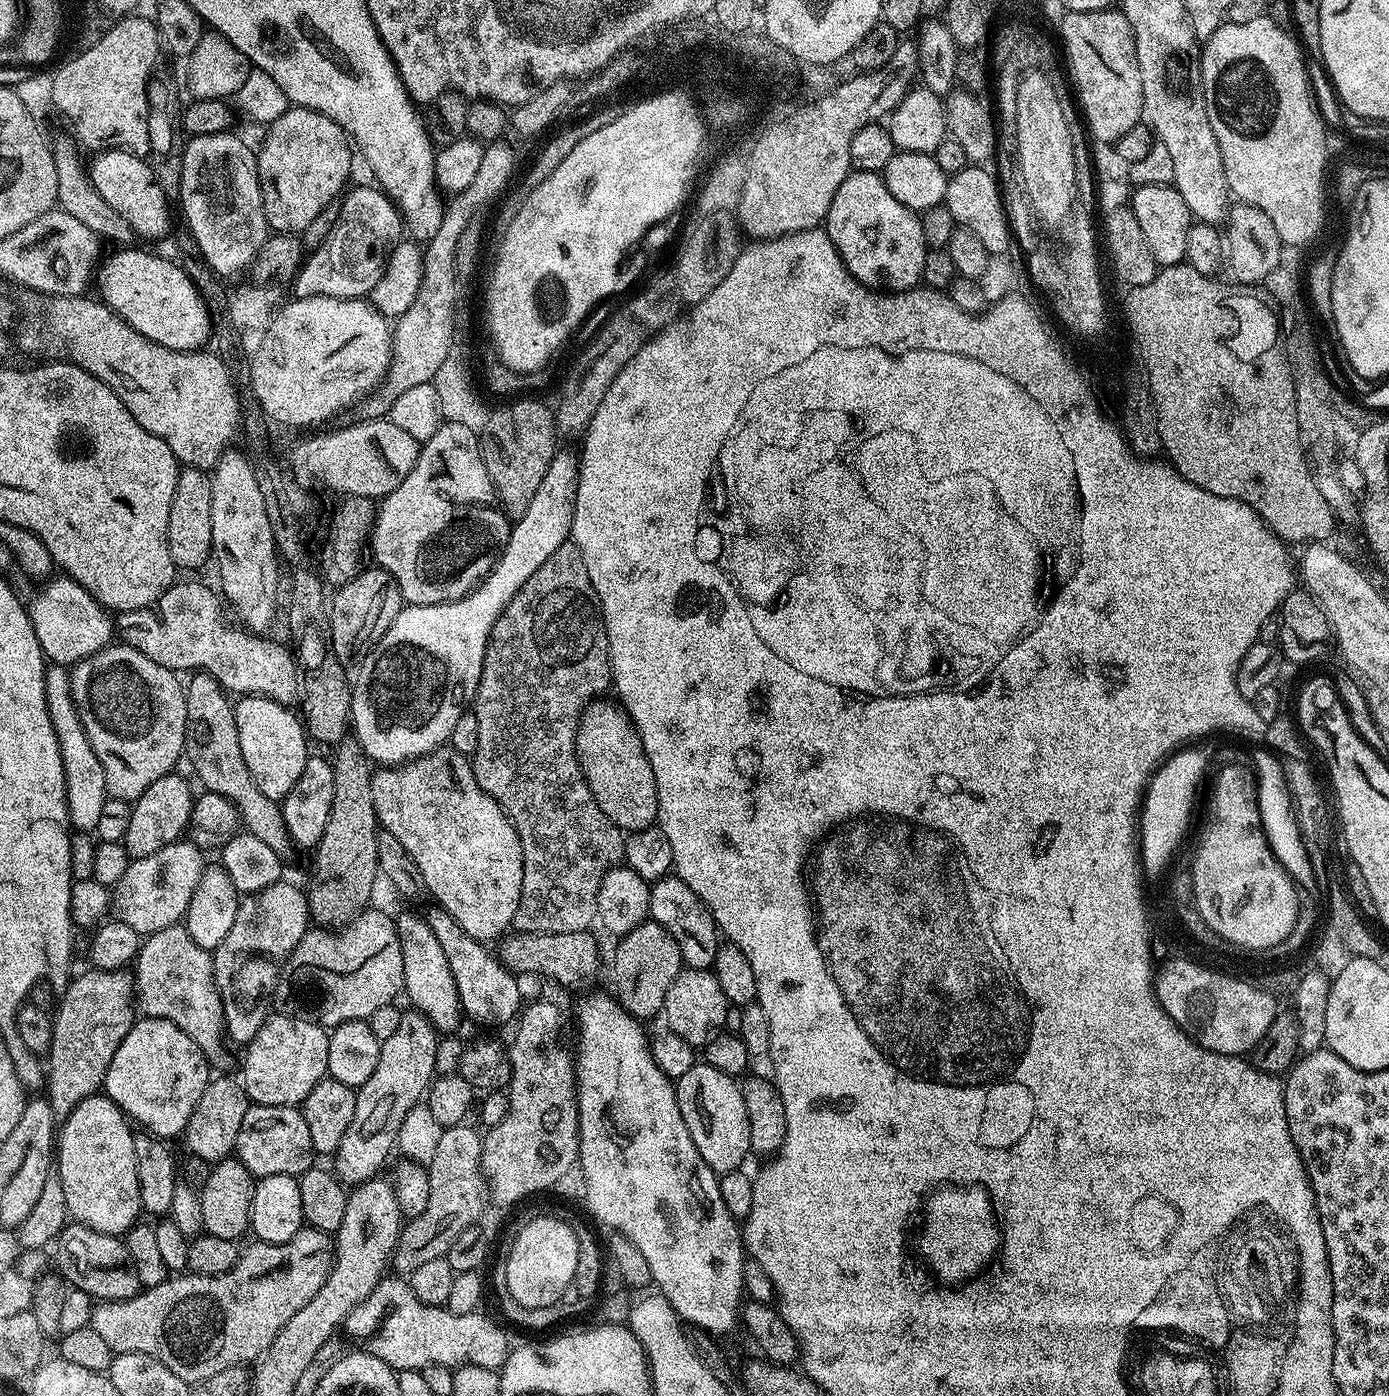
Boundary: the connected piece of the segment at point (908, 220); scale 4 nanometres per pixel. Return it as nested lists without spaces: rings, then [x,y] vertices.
[[[857,170],[848,173],[842,186],[838,186],[838,194],[834,194],[834,202],[830,202],[826,231],[834,242],[846,271],[865,288],[891,294],[908,292],[921,283],[926,254],[930,249],[922,234],[920,216],[912,209],[902,206],[902,202],[890,194],[881,173]]]

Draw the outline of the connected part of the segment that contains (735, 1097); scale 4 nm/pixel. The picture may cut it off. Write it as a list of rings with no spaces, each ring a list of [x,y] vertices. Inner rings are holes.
[[[703,1062],[692,1065],[686,1074],[675,1081],[678,1110],[682,1110],[682,1122],[698,1146],[698,1154],[717,1174],[734,1172],[745,1167],[744,1159],[750,1156],[750,1118],[746,1114],[744,1089],[733,1077],[714,1070],[714,1066]]]

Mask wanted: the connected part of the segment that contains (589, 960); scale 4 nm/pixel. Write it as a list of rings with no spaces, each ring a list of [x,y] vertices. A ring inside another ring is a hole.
[[[588,930],[512,934],[499,945],[498,956],[504,967],[513,974],[537,972],[564,988],[588,988],[600,976],[600,944],[592,934]]]

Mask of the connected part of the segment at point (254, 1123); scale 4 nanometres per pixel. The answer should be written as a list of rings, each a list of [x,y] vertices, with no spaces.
[[[252,1104],[242,1118],[242,1130],[238,1130],[235,1159],[250,1170],[254,1178],[286,1174],[299,1178],[306,1169],[313,1167],[314,1153],[310,1142],[310,1130],[299,1107],[266,1106]]]

